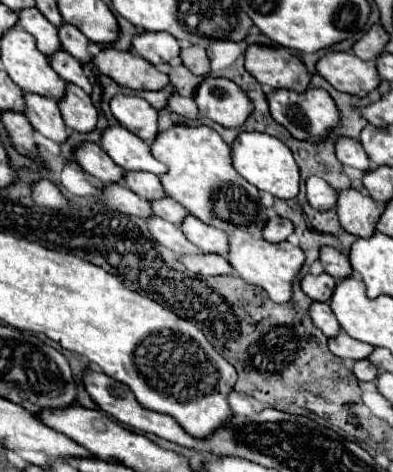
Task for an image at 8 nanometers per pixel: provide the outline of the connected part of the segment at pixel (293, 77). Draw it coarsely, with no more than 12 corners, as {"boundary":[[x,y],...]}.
{"boundary":[[248,45],[244,65],[272,89],[304,91],[310,73],[284,47]]}

